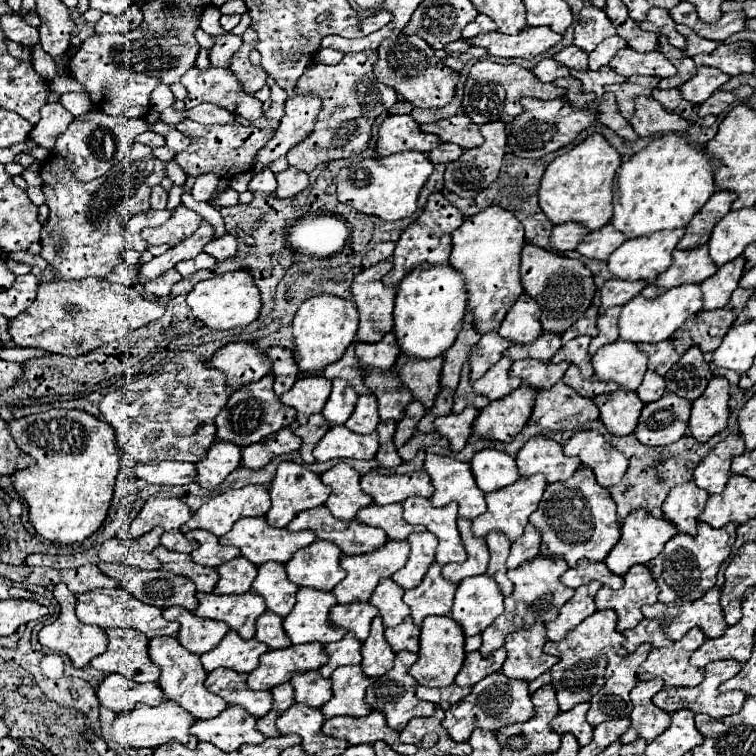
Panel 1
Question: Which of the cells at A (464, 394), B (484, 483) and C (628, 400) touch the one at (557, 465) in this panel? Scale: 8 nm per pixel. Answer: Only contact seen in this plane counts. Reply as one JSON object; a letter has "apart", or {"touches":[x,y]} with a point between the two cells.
{"A":"apart","B":{"touches":[516,468]},"C":"apart"}

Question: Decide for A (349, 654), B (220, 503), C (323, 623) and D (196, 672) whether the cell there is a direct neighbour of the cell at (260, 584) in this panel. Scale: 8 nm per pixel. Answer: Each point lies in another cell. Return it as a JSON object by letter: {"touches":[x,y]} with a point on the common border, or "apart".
{"A":"apart","B":"apart","C":{"touches":[294,604]},"D":"apart"}

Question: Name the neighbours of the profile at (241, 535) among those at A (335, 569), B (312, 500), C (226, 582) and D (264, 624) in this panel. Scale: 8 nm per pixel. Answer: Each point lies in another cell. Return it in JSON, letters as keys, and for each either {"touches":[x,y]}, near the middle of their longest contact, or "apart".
{"A":{"touches":[299,550]},"B":{"touches":[273,526]},"C":{"touches":[248,560]},"D":"apart"}

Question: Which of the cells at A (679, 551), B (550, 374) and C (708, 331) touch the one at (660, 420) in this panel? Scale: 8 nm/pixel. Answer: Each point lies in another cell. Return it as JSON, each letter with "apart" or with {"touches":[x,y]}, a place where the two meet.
{"A":"apart","B":"apart","C":"apart"}

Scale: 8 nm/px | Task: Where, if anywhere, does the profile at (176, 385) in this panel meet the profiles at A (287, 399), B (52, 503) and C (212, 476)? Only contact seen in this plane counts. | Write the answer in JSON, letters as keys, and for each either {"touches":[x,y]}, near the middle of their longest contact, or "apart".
{"A":"apart","B":{"touches":[109,424]},"C":{"touches":[206,453]}}

